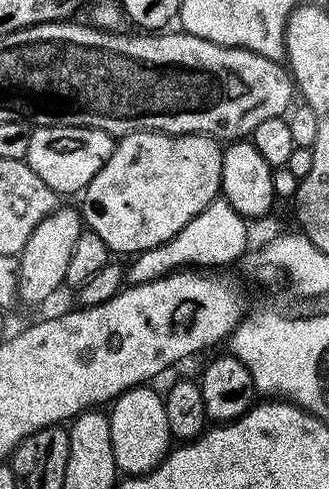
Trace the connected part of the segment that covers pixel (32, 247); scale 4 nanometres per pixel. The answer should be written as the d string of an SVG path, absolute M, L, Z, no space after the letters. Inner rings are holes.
M58 207L50 215L46 215L46 219L38 223L38 227L34 227L26 247L18 255L16 291L21 302L24 300L28 305L40 305L59 285L65 284L66 267L81 231L82 214L76 207Z

